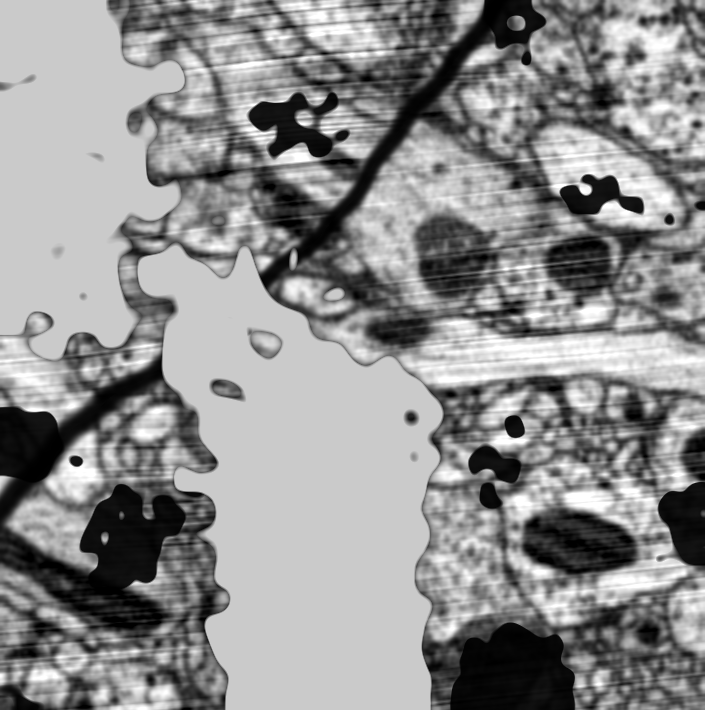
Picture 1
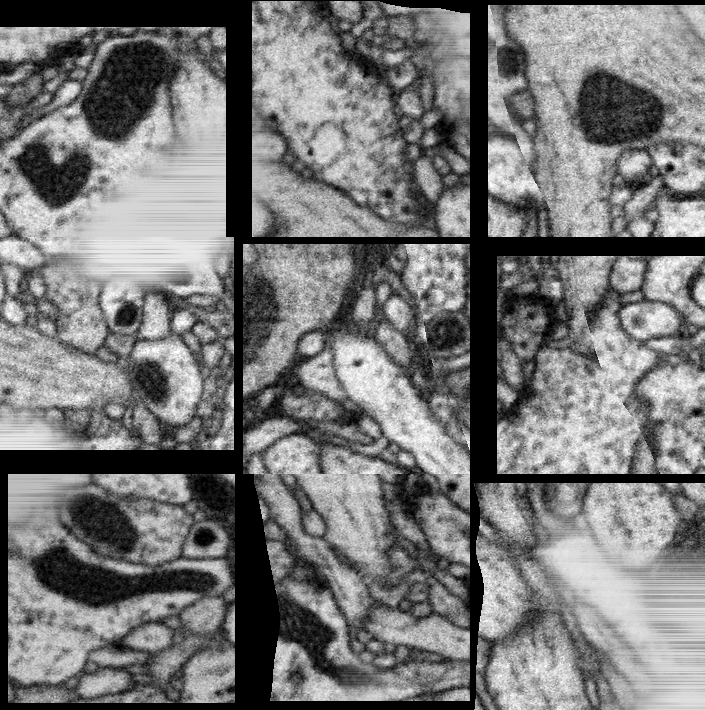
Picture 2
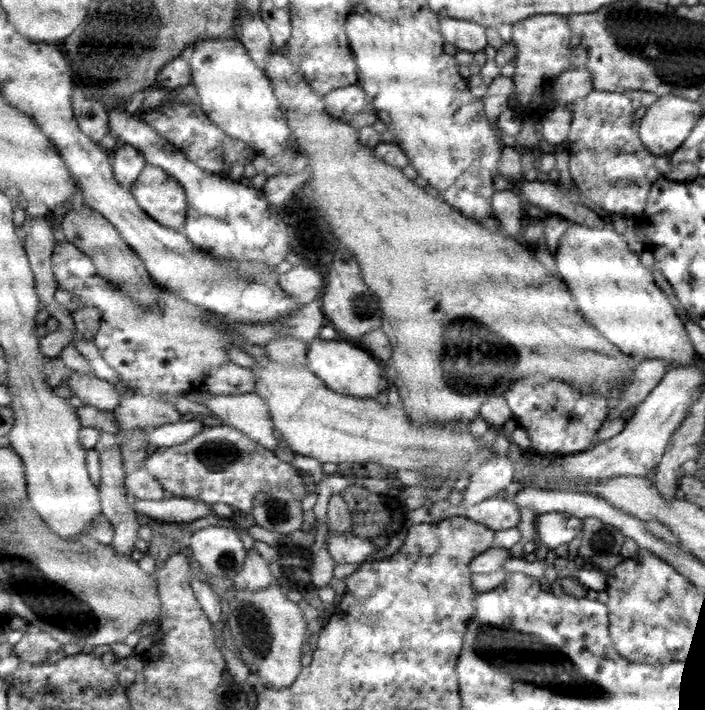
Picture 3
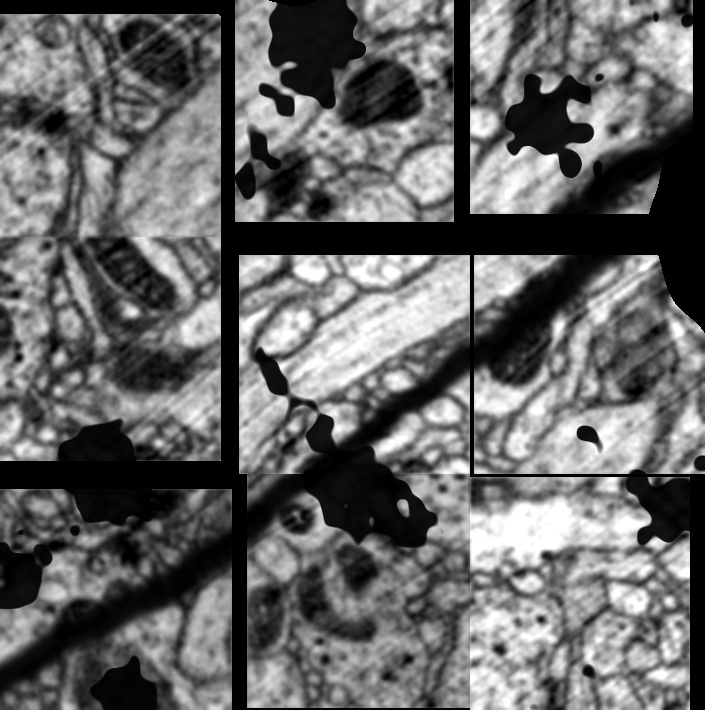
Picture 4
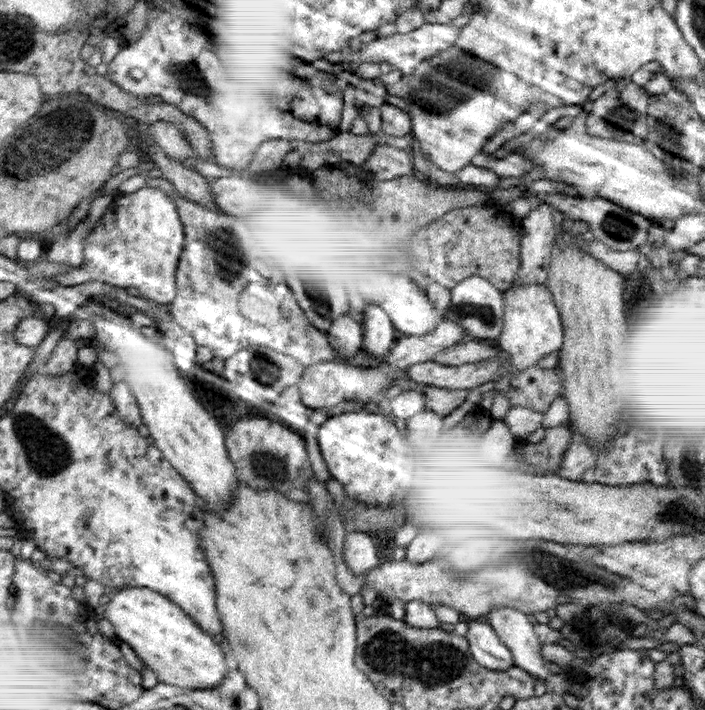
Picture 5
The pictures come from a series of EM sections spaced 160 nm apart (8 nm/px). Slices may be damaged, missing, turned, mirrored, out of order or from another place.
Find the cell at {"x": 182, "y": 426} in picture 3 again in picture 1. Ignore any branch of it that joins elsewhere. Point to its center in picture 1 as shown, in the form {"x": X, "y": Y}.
{"x": 150, "y": 426}

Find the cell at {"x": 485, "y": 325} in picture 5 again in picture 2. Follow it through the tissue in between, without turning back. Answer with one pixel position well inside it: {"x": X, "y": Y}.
{"x": 122, "y": 299}

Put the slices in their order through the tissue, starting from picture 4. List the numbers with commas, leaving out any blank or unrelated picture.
4, 1, 3, 2, 5

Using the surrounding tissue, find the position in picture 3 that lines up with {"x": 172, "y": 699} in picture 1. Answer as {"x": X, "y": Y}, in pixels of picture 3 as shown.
{"x": 86, "y": 707}

